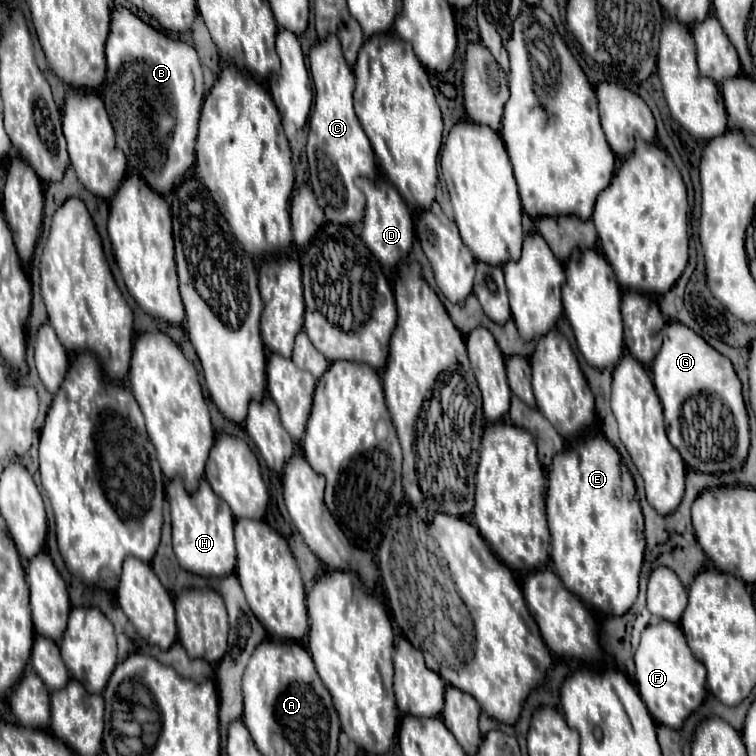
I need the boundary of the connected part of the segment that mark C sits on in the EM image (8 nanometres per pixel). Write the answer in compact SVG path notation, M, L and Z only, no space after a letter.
M335 34L313 44L309 52L311 78L315 86L315 102L311 108L311 128L307 140L309 158L309 182L329 222L355 224L363 218L363 194L355 186L359 176L377 176L377 162L371 142L359 124L353 110L355 76L343 58L341 44Z

